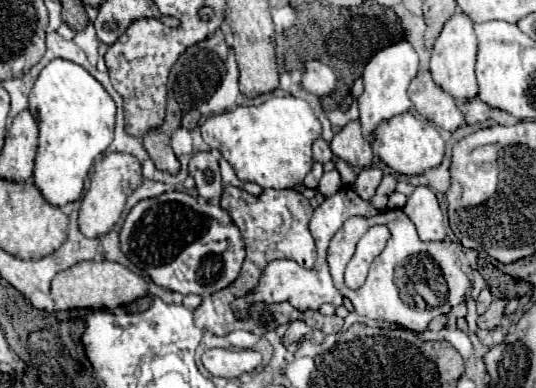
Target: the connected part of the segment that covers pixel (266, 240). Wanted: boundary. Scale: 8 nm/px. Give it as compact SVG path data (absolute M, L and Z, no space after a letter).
M227 186L221 196L221 208L229 212L241 236L245 240L247 258L243 262L241 276L259 276L267 262L277 258L289 258L305 268L313 268L315 264L315 242L309 234L309 220L313 216L313 208L309 200L295 190L263 190L261 196L251 196L243 188Z

